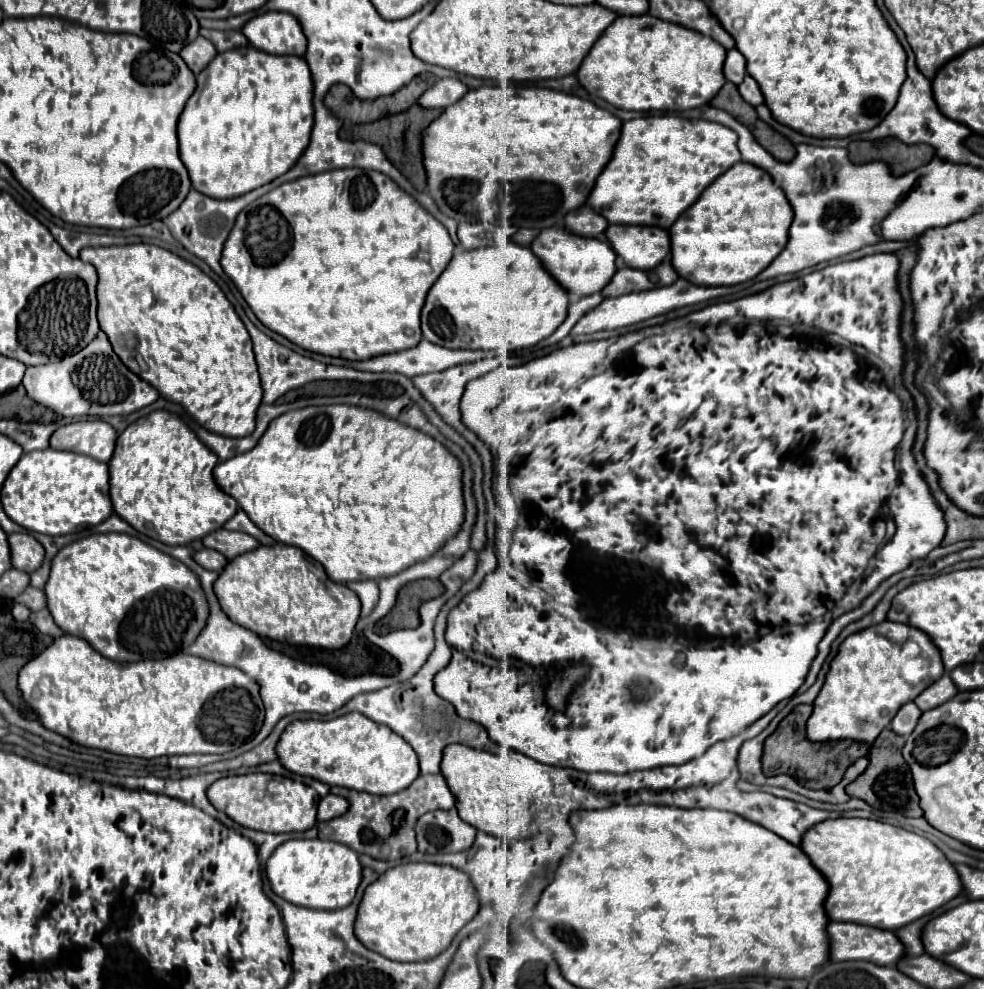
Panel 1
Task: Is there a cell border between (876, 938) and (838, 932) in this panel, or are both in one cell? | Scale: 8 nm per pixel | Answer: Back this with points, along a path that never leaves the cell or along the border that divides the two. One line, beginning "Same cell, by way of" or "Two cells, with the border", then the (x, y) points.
Same cell, by way of (866, 931), (847, 941)

